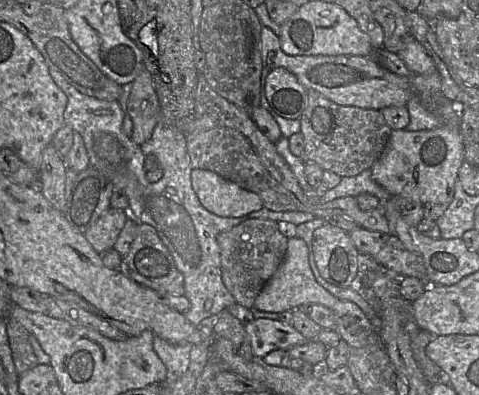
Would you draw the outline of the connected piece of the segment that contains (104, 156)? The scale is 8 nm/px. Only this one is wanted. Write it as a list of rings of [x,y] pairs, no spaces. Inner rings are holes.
[[[49,68],[49,73],[57,86],[66,94],[68,98],[64,111],[65,126],[69,126],[78,133],[84,142],[90,166],[96,168],[109,178],[114,184],[115,191],[123,192],[128,201],[129,208],[134,216],[142,223],[151,225],[157,231],[163,244],[169,250],[174,259],[177,269],[184,276],[185,296],[190,302],[189,309],[182,313],[193,325],[200,327],[203,319],[218,315],[236,303],[234,296],[229,292],[222,278],[220,248],[217,242],[218,235],[229,230],[242,222],[254,219],[269,219],[276,222],[286,221],[296,226],[316,218],[311,213],[300,211],[272,211],[262,208],[259,211],[251,212],[238,218],[220,217],[206,210],[200,203],[191,184],[192,166],[186,147],[186,138],[176,127],[165,124],[162,118],[155,126],[151,138],[142,145],[135,144],[132,139],[123,132],[123,111],[118,101],[99,100],[78,91],[72,86],[56,69]],[[147,155],[154,155],[158,160],[159,167],[163,175],[155,183],[148,181],[144,168],[144,159]]]

